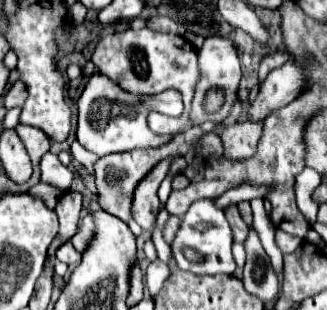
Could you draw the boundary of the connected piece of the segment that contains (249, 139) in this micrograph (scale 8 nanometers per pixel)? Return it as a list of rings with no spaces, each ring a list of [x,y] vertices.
[[[239,119],[237,123],[231,125],[221,125],[217,123],[213,133],[217,133],[223,139],[224,157],[229,159],[243,159],[253,155],[257,139],[262,135],[263,123],[251,123],[250,121]]]

